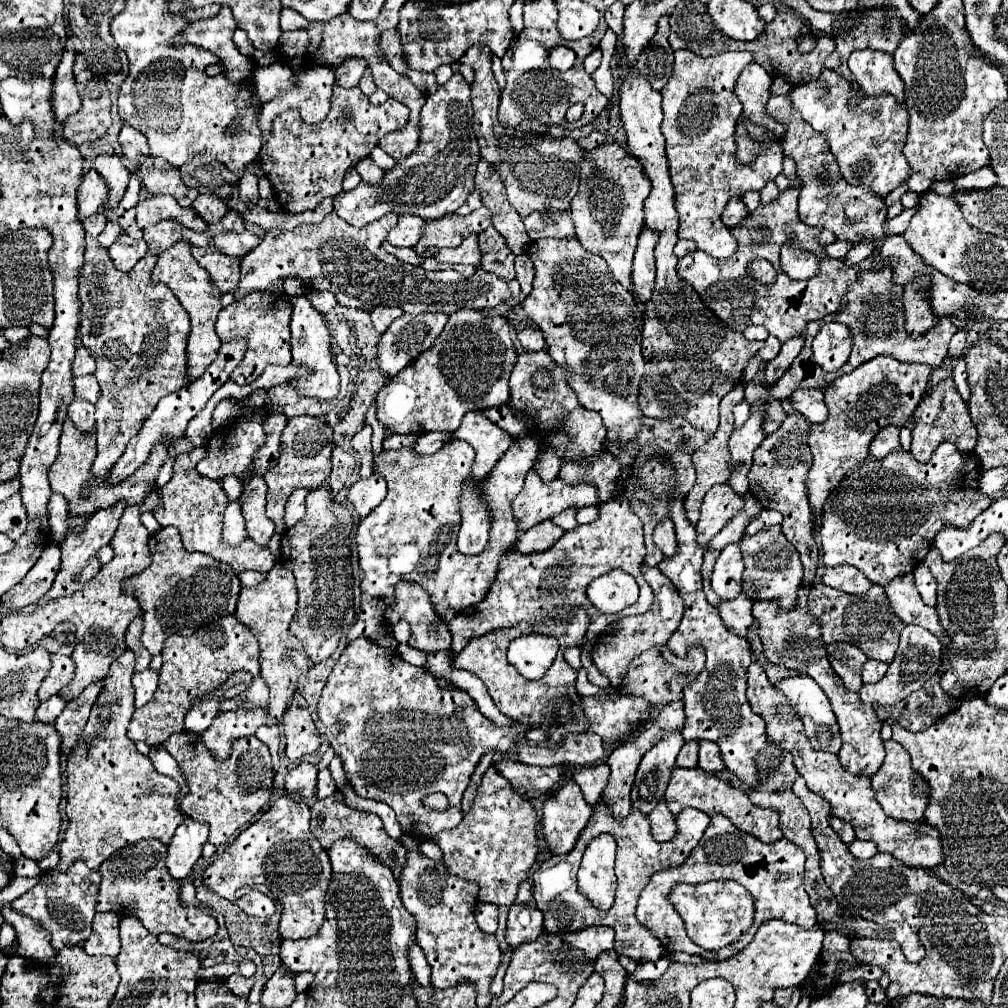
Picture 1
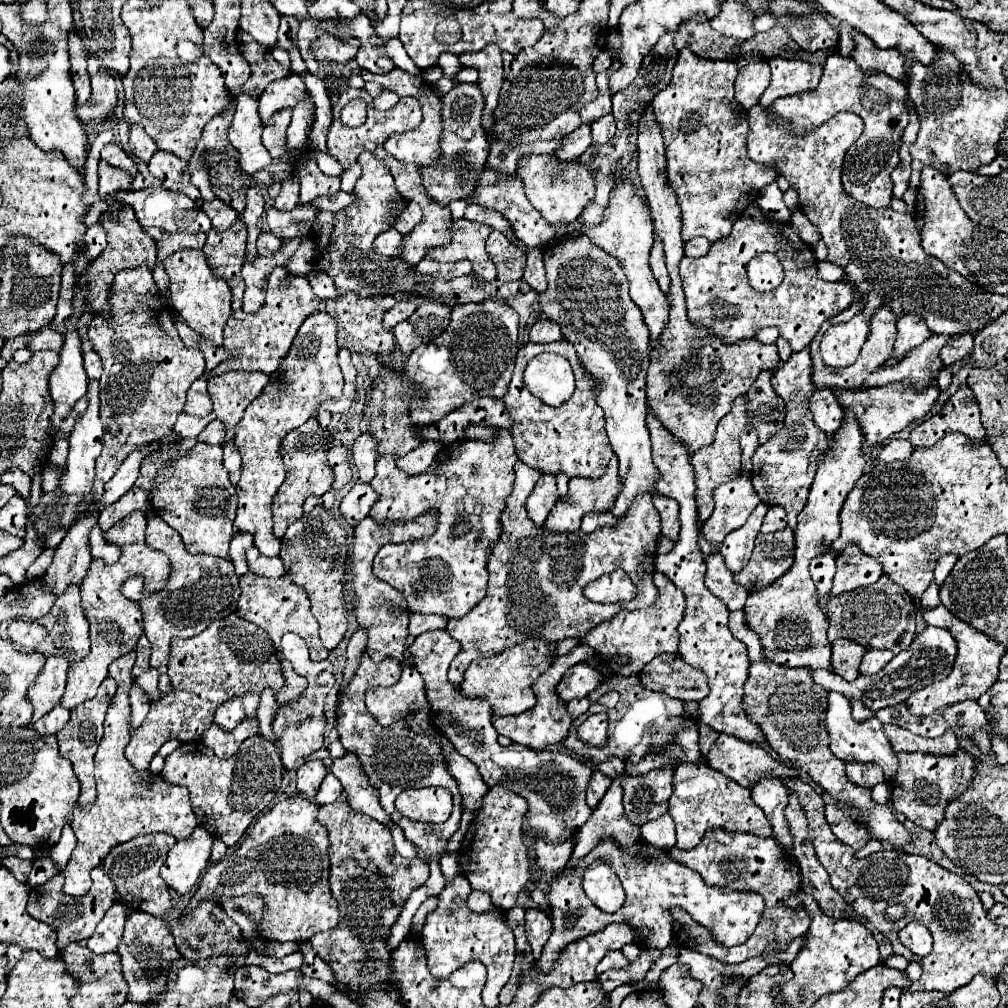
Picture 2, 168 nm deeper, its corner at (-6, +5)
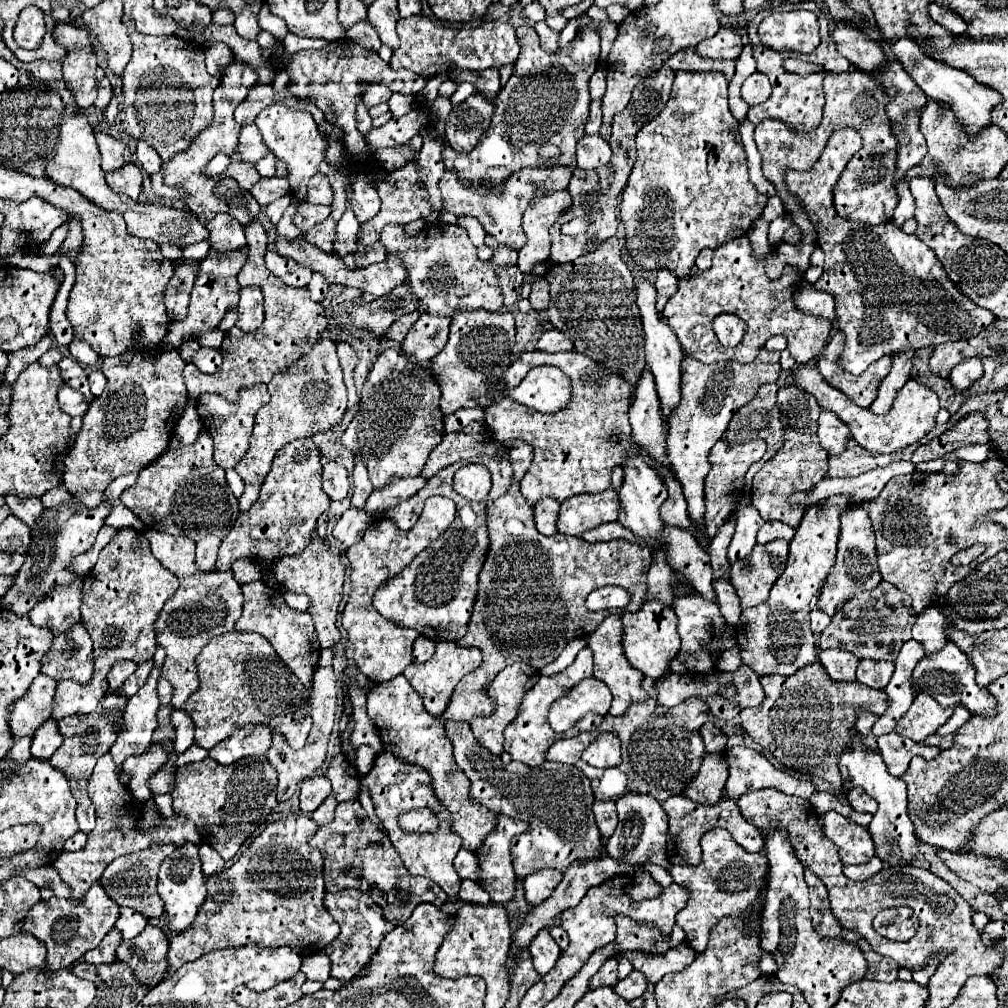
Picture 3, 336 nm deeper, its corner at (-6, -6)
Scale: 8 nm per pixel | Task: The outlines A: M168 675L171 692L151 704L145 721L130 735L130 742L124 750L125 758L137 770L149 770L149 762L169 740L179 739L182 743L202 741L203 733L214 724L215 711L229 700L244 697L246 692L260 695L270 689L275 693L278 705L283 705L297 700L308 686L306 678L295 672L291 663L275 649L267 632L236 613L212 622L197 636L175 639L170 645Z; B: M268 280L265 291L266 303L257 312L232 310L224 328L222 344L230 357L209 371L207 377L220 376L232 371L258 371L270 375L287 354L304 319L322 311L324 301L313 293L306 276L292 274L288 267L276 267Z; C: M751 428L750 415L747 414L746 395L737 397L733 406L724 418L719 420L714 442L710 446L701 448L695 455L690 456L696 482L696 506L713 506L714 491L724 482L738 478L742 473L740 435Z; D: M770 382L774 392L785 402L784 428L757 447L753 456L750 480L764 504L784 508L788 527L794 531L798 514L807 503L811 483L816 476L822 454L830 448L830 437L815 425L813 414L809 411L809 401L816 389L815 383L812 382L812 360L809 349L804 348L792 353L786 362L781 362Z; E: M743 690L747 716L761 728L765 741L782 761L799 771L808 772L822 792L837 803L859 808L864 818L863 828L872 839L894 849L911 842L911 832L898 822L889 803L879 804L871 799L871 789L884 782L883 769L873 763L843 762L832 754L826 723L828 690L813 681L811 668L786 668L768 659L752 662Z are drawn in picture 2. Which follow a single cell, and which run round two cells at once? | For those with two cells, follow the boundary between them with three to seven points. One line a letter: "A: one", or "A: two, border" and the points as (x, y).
A: two, border (280, 654), (279, 661), (285, 682), (275, 694)
B: one
C: one
D: one
E: two, border (846, 762), (845, 775), (855, 784), (870, 789)

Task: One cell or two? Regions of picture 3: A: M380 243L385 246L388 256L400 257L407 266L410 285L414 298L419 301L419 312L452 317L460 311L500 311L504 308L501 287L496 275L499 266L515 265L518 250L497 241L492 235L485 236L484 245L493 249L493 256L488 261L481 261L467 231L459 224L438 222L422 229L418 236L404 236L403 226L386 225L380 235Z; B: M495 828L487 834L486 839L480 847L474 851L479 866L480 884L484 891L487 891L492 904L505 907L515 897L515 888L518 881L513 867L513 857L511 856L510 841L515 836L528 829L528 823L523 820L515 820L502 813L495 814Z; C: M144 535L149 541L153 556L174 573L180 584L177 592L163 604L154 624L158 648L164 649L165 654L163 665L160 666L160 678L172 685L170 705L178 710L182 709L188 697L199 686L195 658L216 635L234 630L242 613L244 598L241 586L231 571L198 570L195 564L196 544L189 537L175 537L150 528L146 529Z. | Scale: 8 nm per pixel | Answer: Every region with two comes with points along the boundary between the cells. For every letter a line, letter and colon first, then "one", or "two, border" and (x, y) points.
A: one
B: one
C: one

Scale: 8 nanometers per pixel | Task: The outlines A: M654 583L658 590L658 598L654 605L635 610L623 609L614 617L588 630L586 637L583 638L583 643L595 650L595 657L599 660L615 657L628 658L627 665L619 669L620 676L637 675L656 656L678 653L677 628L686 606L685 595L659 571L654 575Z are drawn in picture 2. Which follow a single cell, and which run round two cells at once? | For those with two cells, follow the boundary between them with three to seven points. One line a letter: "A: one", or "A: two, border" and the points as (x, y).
A: one

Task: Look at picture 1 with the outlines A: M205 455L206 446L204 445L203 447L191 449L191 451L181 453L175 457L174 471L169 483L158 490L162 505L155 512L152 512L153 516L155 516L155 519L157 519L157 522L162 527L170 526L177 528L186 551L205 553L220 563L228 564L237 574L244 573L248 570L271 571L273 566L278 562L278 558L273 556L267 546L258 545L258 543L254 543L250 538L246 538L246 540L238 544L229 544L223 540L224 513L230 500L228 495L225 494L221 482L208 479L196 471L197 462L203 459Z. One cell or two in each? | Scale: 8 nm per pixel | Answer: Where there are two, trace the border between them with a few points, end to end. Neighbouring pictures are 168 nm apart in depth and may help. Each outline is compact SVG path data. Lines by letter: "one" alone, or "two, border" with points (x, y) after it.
A: one

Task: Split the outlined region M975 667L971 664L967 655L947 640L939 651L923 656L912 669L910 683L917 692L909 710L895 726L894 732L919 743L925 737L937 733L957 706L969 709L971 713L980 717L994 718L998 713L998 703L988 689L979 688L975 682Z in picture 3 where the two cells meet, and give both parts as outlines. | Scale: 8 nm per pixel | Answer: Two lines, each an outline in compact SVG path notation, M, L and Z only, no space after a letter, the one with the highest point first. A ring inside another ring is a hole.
M947 640L947 644L942 649L923 656L917 662L912 669L910 683L916 692L927 693L932 700L943 707L957 704L969 709L974 715L994 718L998 713L998 703L988 689L976 685L975 673L975 667L967 655L952 641Z
M917 692L911 707L897 722L894 732L919 743L928 735L937 733L939 727L945 725L953 715L957 706L943 707L927 693Z

